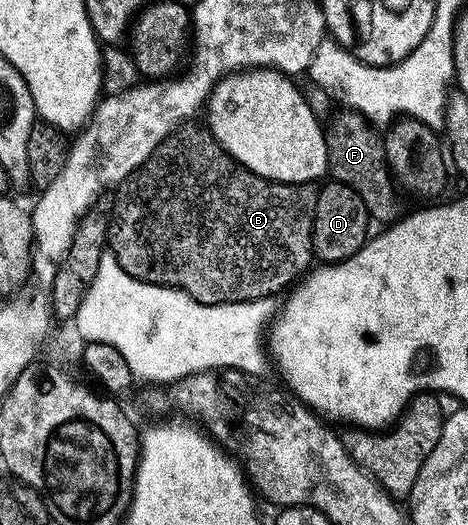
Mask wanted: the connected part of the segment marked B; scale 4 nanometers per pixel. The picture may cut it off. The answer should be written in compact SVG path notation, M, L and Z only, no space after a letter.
M185 123L176 129L157 149L152 152L142 163L139 169L134 170L125 181L115 190L116 198L110 208L110 220L108 223L107 248L118 259L122 271L139 281L145 281L151 285L165 285L171 289L186 291L198 303L226 304L254 301L263 297L275 298L284 288L295 286L309 272L314 261L312 252L312 232L314 231L314 207L318 203L319 188L315 184L295 185L294 183L282 183L271 181L254 171L250 171L245 165L239 165L228 152L217 143L216 136L211 129L203 124Z

